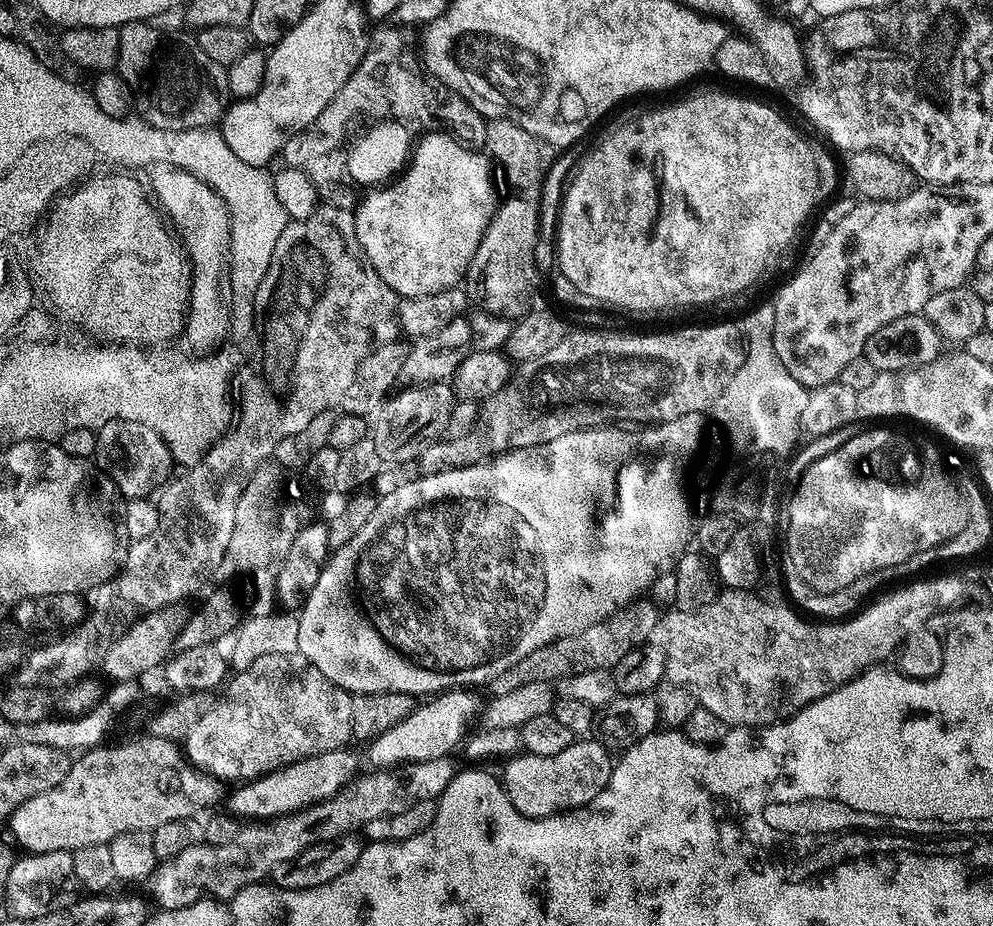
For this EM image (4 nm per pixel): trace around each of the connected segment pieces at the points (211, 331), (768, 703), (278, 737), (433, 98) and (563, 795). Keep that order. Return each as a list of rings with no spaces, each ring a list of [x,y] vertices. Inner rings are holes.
[[[156,168],[156,192],[160,192],[160,200],[168,204],[168,212],[176,216],[176,224],[180,224],[184,240],[188,240],[188,248],[192,248],[192,260],[196,260],[196,292],[192,292],[192,324],[188,324],[188,336],[192,336],[192,344],[212,344],[212,340],[224,332],[224,324],[228,324],[224,296],[220,296],[220,284],[224,284],[220,272],[224,272],[228,220],[236,224],[236,212],[232,212],[232,204],[228,204],[228,196],[224,196],[220,188],[212,188],[212,192],[224,200],[224,208],[220,208],[220,200],[216,200],[208,188],[200,188],[192,176],[176,172],[176,168]]]
[[[940,574],[936,578],[944,584],[944,592],[936,592],[928,578],[916,578],[897,587],[900,588],[897,592],[874,601],[865,612],[857,611],[839,622],[813,622],[795,607],[783,608],[780,602],[763,600],[752,590],[729,588],[721,591],[699,612],[665,611],[654,626],[651,643],[658,645],[666,658],[664,671],[667,679],[686,686],[686,690],[694,694],[699,707],[718,714],[718,718],[730,726],[759,728],[793,716],[804,705],[853,680],[865,668],[887,661],[884,659],[888,655],[891,657],[901,641],[911,634],[908,628],[912,628],[916,620],[931,621],[932,608],[943,613],[940,604],[948,604],[948,600],[956,602],[956,592],[961,592],[961,581],[950,574]]]
[[[299,651],[264,654],[246,670],[235,673],[227,681],[223,692],[224,697],[221,700],[219,697],[212,708],[206,710],[198,722],[194,722],[194,730],[190,730],[188,737],[182,741],[182,752],[187,763],[197,772],[214,776],[221,782],[257,780],[287,764],[347,749],[352,740],[350,710],[353,693],[330,682],[330,678],[326,678],[326,674],[322,674],[322,670],[318,670],[318,666],[311,664]]]
[[[404,26],[373,27],[362,62],[358,62],[350,78],[346,78],[342,90],[334,94],[330,106],[326,106],[306,130],[294,134],[284,144],[283,163],[294,170],[302,170],[320,190],[321,197],[331,197],[328,195],[335,190],[336,183],[345,179],[349,149],[344,143],[348,140],[348,127],[355,122],[356,116],[365,116],[368,122],[413,120],[416,124],[425,124],[425,129],[455,136],[465,146],[483,145],[485,117],[441,80],[428,75],[408,32],[411,31]]]
[[[595,738],[573,739],[566,750],[559,754],[550,754],[542,758],[542,754],[513,754],[503,761],[504,776],[502,775],[502,787],[505,794],[510,798],[514,810],[518,810],[523,816],[552,816],[555,812],[568,812],[572,808],[582,808],[590,803],[610,782],[614,756],[609,749],[600,745]]]

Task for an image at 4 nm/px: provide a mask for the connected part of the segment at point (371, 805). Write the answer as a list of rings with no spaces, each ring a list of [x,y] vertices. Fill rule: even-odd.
[[[443,756],[417,764],[372,770],[366,776],[360,774],[349,780],[338,794],[328,800],[292,812],[289,816],[278,816],[274,820],[252,822],[241,827],[238,838],[227,846],[193,842],[189,848],[182,850],[182,854],[157,863],[156,873],[150,881],[151,899],[156,899],[164,910],[185,908],[199,900],[229,900],[246,886],[267,881],[278,862],[290,862],[310,846],[359,833],[366,822],[374,818],[386,818],[418,802],[436,800],[453,778],[454,767],[449,762],[449,757]]]

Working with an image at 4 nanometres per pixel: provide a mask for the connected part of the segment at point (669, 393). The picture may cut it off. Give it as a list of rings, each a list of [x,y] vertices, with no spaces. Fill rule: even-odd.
[[[708,322],[705,328],[680,328],[677,332],[652,332],[649,336],[635,336],[634,333],[628,332],[576,332],[569,331],[564,336],[562,342],[558,346],[554,346],[554,350],[542,354],[542,358],[534,358],[530,362],[520,364],[513,371],[512,377],[506,382],[506,386],[502,386],[502,390],[498,390],[498,394],[491,396],[489,400],[483,401],[482,407],[479,409],[476,417],[476,425],[468,431],[465,436],[457,440],[445,439],[443,442],[437,442],[430,445],[418,461],[419,475],[433,476],[439,472],[446,470],[454,470],[455,468],[465,468],[466,466],[474,466],[491,461],[493,458],[506,453],[513,452],[519,448],[533,448],[539,444],[546,442],[554,442],[554,438],[562,438],[564,432],[585,432],[587,428],[598,428],[601,426],[612,426],[617,422],[628,422],[624,420],[633,420],[636,426],[655,426],[664,423],[666,420],[674,418],[682,418],[686,414],[707,413],[711,409],[715,400],[722,390],[733,378],[738,370],[738,366],[742,366],[744,361],[744,346],[742,332],[739,327],[736,328],[732,322]]]

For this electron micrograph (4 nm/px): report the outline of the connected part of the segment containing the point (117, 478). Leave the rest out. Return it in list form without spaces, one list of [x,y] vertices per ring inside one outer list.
[[[111,420],[98,429],[94,463],[111,478],[117,493],[128,500],[151,497],[173,475],[174,469],[167,440],[162,439],[150,426],[129,420]]]

